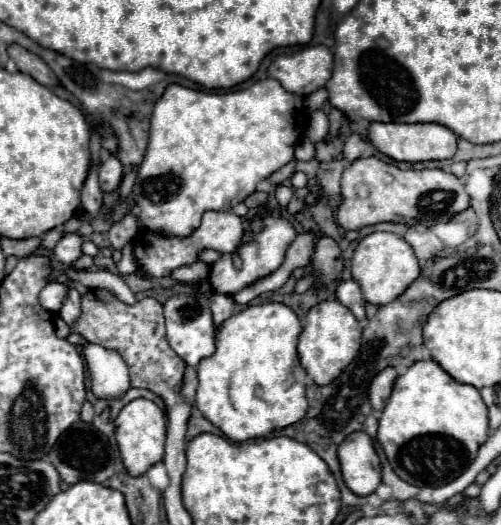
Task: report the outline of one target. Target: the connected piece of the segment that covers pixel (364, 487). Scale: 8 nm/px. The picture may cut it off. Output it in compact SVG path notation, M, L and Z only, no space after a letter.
M364 431L348 435L342 441L338 447L338 459L342 465L344 483L352 493L366 497L382 483L378 453L372 439Z

